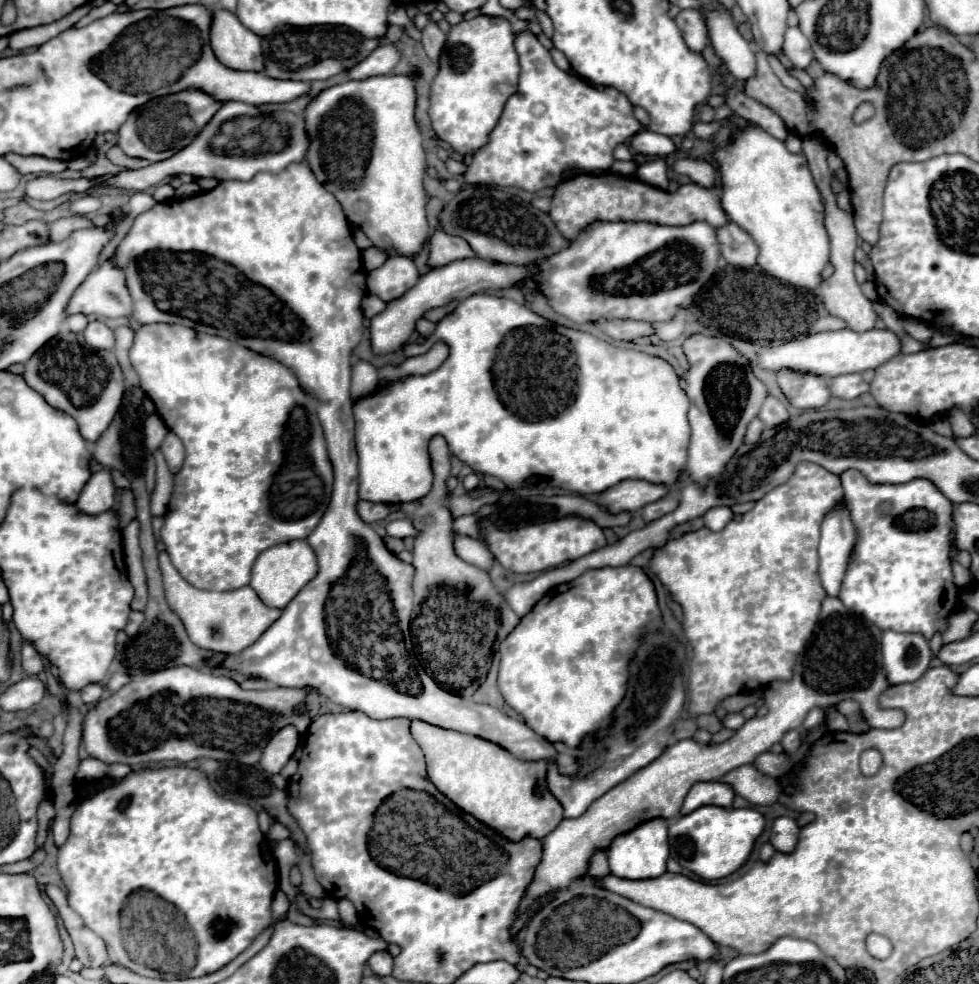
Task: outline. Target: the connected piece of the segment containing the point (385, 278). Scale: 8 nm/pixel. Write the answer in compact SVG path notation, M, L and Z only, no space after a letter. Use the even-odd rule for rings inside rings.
M389 256L377 270L367 272L367 290L383 302L391 302L405 294L419 280L419 272L411 258Z

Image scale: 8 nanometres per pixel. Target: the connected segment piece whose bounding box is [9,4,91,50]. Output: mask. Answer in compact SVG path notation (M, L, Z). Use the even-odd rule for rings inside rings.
M83 4L77 10L73 10L71 14L63 16L57 22L45 24L45 26L35 26L35 28L27 28L27 30L19 30L15 34L9 36L9 48L13 50L25 50L25 48L37 48L43 42L55 38L57 34L69 30L75 22L79 22L87 12L91 10L91 4Z

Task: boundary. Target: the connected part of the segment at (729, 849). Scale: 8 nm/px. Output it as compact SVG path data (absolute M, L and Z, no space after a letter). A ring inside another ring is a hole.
M701 806L699 810L681 816L669 826L671 858L695 876L713 882L731 876L747 864L755 840L765 828L765 818L753 808L719 808Z

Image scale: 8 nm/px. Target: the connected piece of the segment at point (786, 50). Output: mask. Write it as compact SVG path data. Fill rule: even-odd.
M787 28L783 40L783 54L791 60L795 68L807 68L813 60L811 44L807 42L805 34L799 28Z

